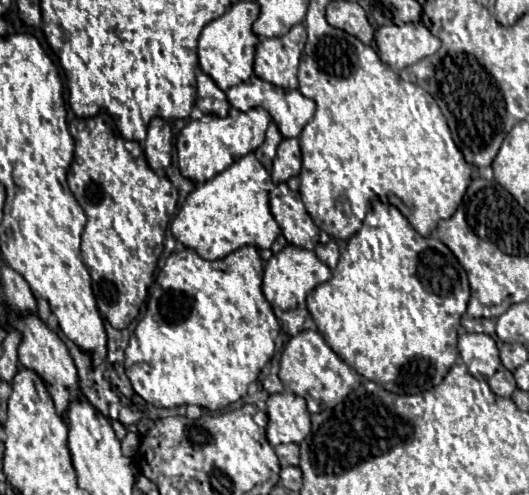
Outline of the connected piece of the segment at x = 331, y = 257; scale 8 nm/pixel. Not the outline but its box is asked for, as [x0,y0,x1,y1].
[314,240,340,270]

